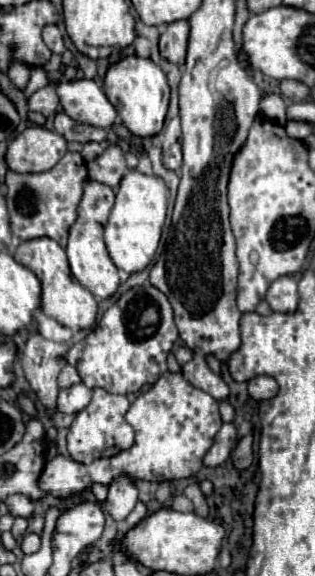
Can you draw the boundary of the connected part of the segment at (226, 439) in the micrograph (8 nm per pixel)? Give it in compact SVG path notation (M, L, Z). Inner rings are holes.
M224 424L218 430L212 448L204 456L204 466L218 466L218 464L222 464L230 456L234 444L236 444L236 428L234 428L234 424Z

